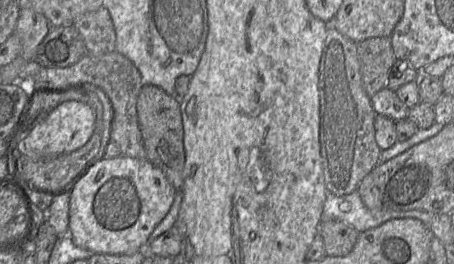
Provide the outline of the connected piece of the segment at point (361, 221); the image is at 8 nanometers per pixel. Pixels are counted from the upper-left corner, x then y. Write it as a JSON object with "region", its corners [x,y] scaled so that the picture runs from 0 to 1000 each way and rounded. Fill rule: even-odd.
{"region":[[[786,720],[760,742],[722,731],[707,833],[751,837],[795,883],[872,826],[914,826],[947,860],[960,814],[965,811],[932,795],[879,799],[844,788],[839,799],[817,799],[804,780]]]}

